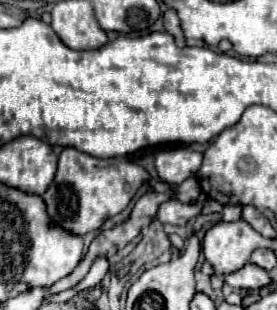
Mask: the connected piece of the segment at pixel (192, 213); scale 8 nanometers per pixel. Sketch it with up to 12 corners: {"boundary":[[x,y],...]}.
{"boundary":[[200,191],[196,203],[182,203],[176,197],[158,209],[162,223],[182,225],[196,217],[210,199]]}

